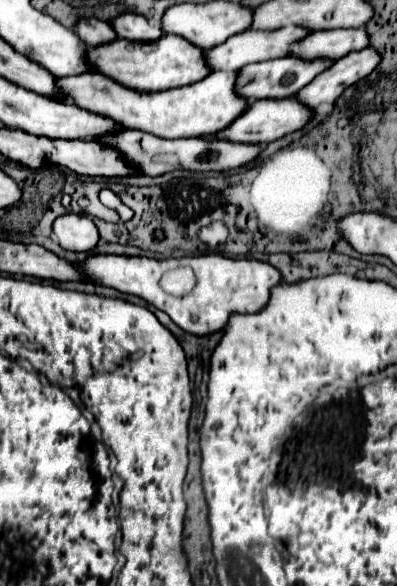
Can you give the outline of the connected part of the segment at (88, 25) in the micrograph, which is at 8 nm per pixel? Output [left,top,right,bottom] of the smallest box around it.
[73,18,115,48]

